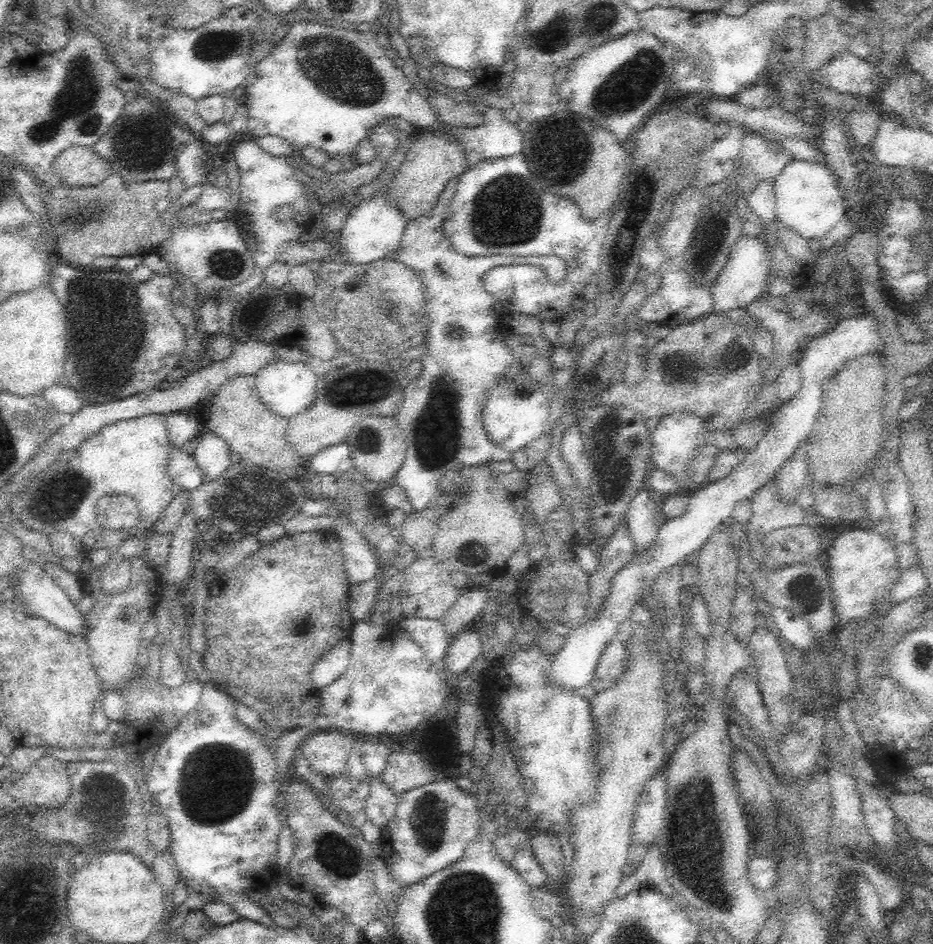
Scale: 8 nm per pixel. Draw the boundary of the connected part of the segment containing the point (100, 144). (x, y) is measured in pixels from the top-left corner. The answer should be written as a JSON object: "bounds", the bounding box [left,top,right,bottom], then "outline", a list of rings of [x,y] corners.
{"bounds":[89,96,197,183],"outline":[[[135,96],[132,101],[128,101],[116,122],[108,129],[105,135],[101,136],[98,142],[95,142],[89,149],[101,156],[108,164],[110,164],[112,175],[118,175],[125,182],[141,183],[148,180],[166,180],[175,176],[176,154],[180,152],[180,148],[188,142],[196,143],[197,138],[188,130],[186,123],[180,124],[176,118],[172,118],[170,122],[170,112],[162,106],[160,102],[162,98],[148,98],[148,96]]]}

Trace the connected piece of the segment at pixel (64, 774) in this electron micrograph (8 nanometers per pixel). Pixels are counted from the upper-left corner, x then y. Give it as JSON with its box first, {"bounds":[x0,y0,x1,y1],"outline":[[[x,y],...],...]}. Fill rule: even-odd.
{"bounds":[1,752,70,809],"outline":[[[48,752],[34,766],[7,776],[1,788],[12,796],[14,805],[53,809],[67,801],[70,785],[67,763]]]}

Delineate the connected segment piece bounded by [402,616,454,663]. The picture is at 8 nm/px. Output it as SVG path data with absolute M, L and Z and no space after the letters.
M405 616L402 618L402 628L408 632L432 663L442 662L454 638L447 633L441 620Z

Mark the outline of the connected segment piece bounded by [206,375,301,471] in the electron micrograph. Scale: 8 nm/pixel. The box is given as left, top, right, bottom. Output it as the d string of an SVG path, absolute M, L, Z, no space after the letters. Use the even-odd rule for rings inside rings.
M238 375L221 384L211 399L207 430L216 433L229 448L234 459L273 471L298 468L301 458L286 440L287 418L275 415L262 404L255 387L255 375Z

